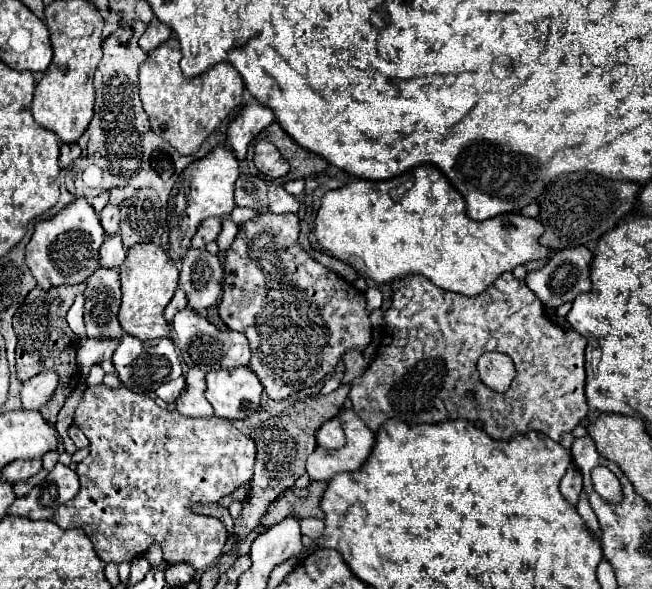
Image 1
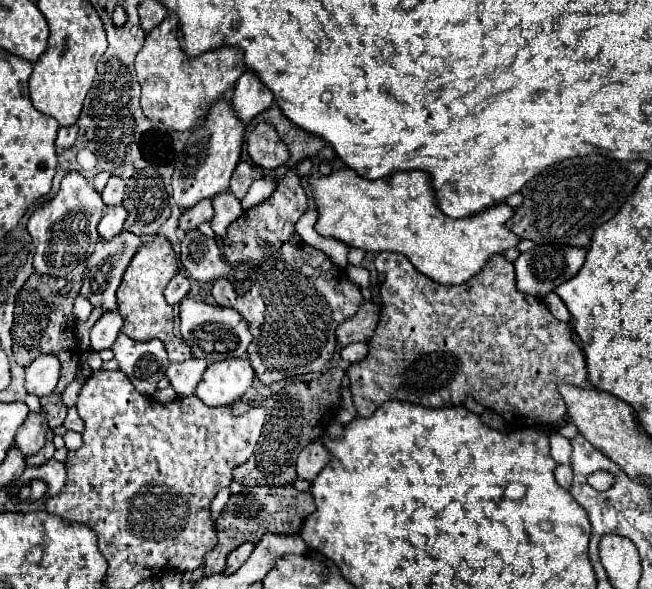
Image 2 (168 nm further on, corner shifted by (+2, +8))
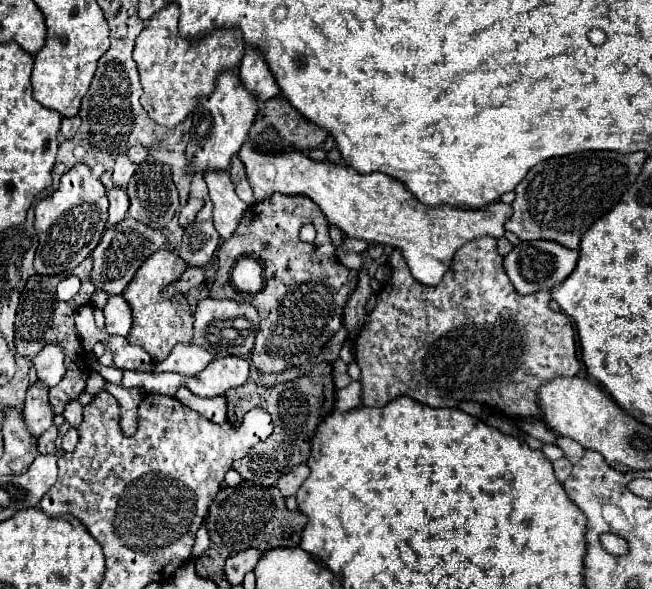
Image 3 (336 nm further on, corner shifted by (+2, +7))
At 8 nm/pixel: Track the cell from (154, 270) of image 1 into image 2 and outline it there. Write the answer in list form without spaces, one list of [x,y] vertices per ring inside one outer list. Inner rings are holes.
[[[155,236],[153,240],[147,240],[145,246],[137,252],[137,258],[133,258],[133,262],[129,264],[129,270],[125,272],[125,278],[119,286],[117,292],[117,300],[119,300],[119,312],[125,318],[123,330],[129,338],[137,340],[137,342],[149,342],[153,338],[161,340],[165,344],[165,350],[169,354],[171,362],[179,362],[179,360],[187,360],[191,358],[191,350],[185,344],[185,340],[177,338],[173,334],[173,306],[169,306],[163,298],[163,288],[167,286],[167,282],[179,272],[179,260],[169,244],[169,240],[165,236]]]

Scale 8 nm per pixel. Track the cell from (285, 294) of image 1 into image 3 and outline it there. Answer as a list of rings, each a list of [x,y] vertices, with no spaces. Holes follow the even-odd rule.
[[[275,193],[251,205],[239,221],[235,235],[221,243],[217,257],[219,269],[211,297],[249,303],[257,307],[261,315],[255,347],[251,351],[251,361],[261,373],[281,373],[309,363],[343,325],[343,309],[357,287],[357,273],[339,263],[329,239],[327,219],[309,197]],[[307,223],[313,223],[317,229],[313,243],[299,239],[299,229]],[[245,255],[253,255],[263,263],[265,283],[255,295],[241,295],[231,285],[233,261]]]

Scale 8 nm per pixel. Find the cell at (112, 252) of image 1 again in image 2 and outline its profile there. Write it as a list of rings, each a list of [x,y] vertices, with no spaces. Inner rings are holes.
[[[123,204],[107,206],[105,210],[107,212],[99,222],[99,234],[101,234],[101,238],[113,238],[123,230],[123,222],[127,218],[127,210],[123,208]]]

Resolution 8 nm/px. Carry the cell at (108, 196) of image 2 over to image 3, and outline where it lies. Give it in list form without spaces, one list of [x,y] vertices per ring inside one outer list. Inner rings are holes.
[[[119,155],[117,161],[115,161],[115,167],[113,167],[113,183],[115,187],[127,187],[129,179],[133,177],[133,163],[127,159],[127,155]]]

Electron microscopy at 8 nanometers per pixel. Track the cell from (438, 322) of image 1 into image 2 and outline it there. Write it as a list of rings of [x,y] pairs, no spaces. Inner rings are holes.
[[[379,252],[377,258],[375,258],[375,268],[381,270],[385,274],[385,282],[381,284],[381,300],[383,300],[383,306],[381,306],[381,320],[379,320],[379,326],[373,334],[373,338],[367,342],[369,346],[369,354],[361,360],[361,362],[355,362],[349,366],[347,374],[351,378],[351,394],[353,394],[353,402],[355,402],[355,408],[359,412],[359,416],[371,416],[383,402],[387,400],[403,400],[403,402],[411,402],[411,404],[421,404],[421,406],[431,406],[431,408],[441,408],[441,406],[461,406],[469,396],[475,398],[481,406],[497,412],[499,416],[503,416],[507,422],[515,422],[517,426],[559,426],[565,416],[567,416],[567,410],[565,410],[565,404],[561,402],[561,394],[557,392],[557,384],[559,382],[567,382],[567,384],[573,384],[573,386],[585,386],[587,382],[587,368],[585,368],[585,358],[583,358],[583,352],[579,348],[579,342],[577,342],[577,336],[573,332],[573,326],[569,322],[561,322],[557,320],[549,310],[547,306],[541,302],[541,298],[535,298],[535,296],[529,296],[529,294],[523,294],[515,288],[515,270],[513,270],[513,264],[503,258],[501,254],[493,254],[487,264],[483,266],[483,270],[473,276],[471,280],[459,284],[459,286],[443,286],[443,284],[435,284],[433,280],[429,280],[427,276],[423,276],[421,272],[417,272],[413,268],[413,264],[401,256],[401,254],[393,254],[393,252]]]

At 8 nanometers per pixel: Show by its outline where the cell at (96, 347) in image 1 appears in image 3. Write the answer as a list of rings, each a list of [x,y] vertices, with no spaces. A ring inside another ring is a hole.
[[[121,295],[109,297],[103,307],[105,313],[105,329],[109,335],[127,335],[131,329],[131,309],[129,303]]]

